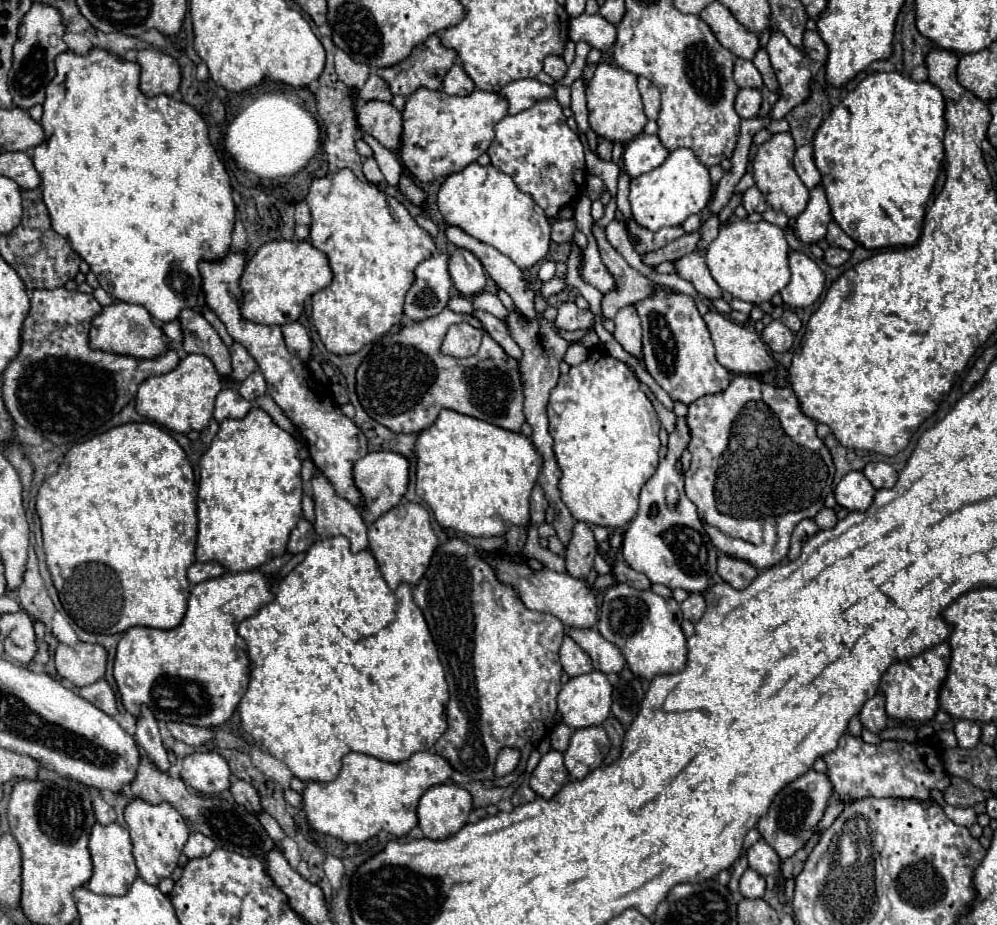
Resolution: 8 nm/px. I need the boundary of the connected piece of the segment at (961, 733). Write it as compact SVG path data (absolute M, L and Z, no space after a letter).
M958 720L954 726L954 734L958 740L958 746L962 748L972 748L978 744L980 740L980 724L972 722L972 720Z

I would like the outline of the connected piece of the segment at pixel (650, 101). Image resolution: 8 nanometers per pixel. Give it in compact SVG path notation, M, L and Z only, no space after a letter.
M638 78L638 90L642 94L642 102L644 102L644 112L648 116L648 120L656 120L658 112L660 112L660 90L646 78Z

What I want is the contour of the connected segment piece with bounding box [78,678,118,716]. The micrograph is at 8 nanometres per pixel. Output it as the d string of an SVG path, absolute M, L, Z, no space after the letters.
M102 678L90 686L84 686L78 690L82 698L86 698L88 702L92 702L96 708L100 708L102 712L106 712L108 716L114 716L118 712L116 708L116 696L112 692L112 688L108 686L108 682Z

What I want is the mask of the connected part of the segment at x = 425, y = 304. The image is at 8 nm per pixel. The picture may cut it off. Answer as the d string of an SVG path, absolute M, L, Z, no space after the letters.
M436 254L420 262L416 268L416 280L406 294L404 314L410 320L424 320L440 314L448 300L452 280L448 274L448 254Z

